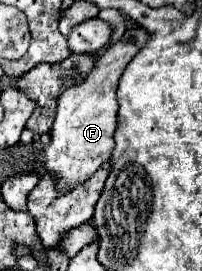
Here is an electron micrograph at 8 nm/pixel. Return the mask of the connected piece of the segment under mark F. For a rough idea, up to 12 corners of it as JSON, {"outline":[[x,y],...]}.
{"outline":[[127,30],[59,96],[45,166],[67,192],[111,158],[117,84],[145,46]]}

